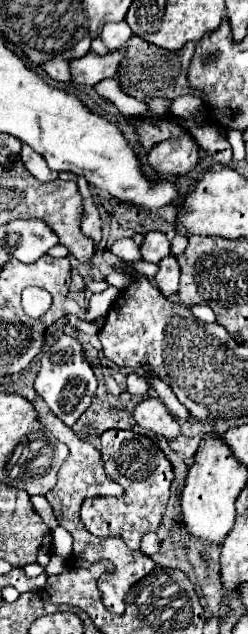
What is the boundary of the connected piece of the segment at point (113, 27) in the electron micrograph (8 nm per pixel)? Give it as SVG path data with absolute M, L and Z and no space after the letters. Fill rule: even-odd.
M121 20L121 22L109 22L109 24L103 28L101 38L103 38L103 42L107 44L109 51L115 51L121 50L121 48L125 46L125 42L129 40L131 34L133 34L133 32L131 32L129 24L127 24L125 20Z

